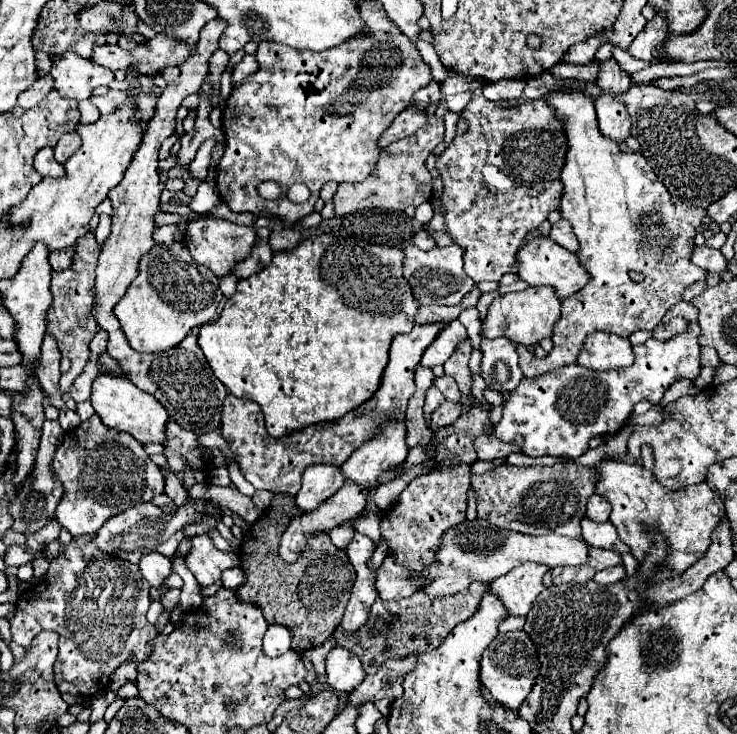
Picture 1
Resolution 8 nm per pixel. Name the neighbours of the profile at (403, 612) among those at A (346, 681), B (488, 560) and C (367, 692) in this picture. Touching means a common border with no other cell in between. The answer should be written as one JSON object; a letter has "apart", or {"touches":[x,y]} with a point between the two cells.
{"A":{"touches":[354,654]},"B":{"touches":[456,592]},"C":{"touches":[391,659]}}

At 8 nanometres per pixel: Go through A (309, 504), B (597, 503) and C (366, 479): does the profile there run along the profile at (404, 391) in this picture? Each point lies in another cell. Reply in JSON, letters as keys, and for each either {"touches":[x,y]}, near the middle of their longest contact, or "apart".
{"A":{"touches":[307,467]},"B":"apart","C":{"touches":[371,439]}}

